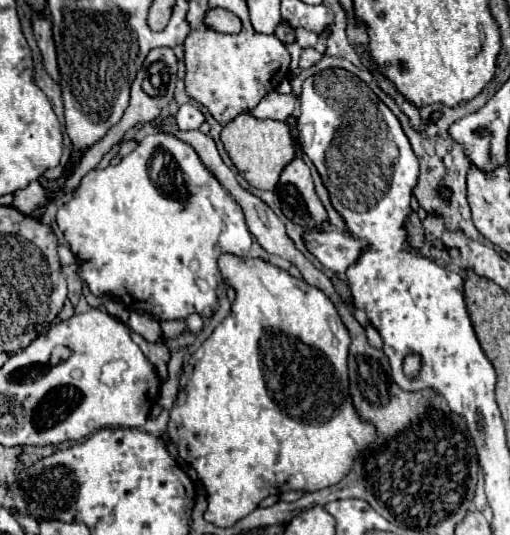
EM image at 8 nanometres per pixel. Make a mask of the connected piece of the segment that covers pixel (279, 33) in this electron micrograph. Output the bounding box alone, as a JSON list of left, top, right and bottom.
[275,22,295,44]

